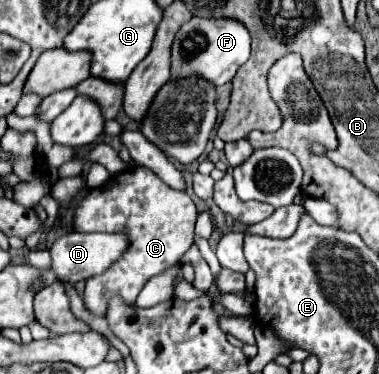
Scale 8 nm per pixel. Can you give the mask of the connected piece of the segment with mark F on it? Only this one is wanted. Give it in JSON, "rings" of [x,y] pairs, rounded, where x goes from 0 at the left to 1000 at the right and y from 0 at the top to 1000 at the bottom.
{"rings":[[[509,43],[499,59],[478,70],[478,80],[462,96],[451,128],[451,166],[456,166],[451,209],[488,209],[520,198],[583,230],[620,203],[636,171],[652,166],[657,139],[662,139],[662,96],[646,64],[636,64],[631,53]]]}

